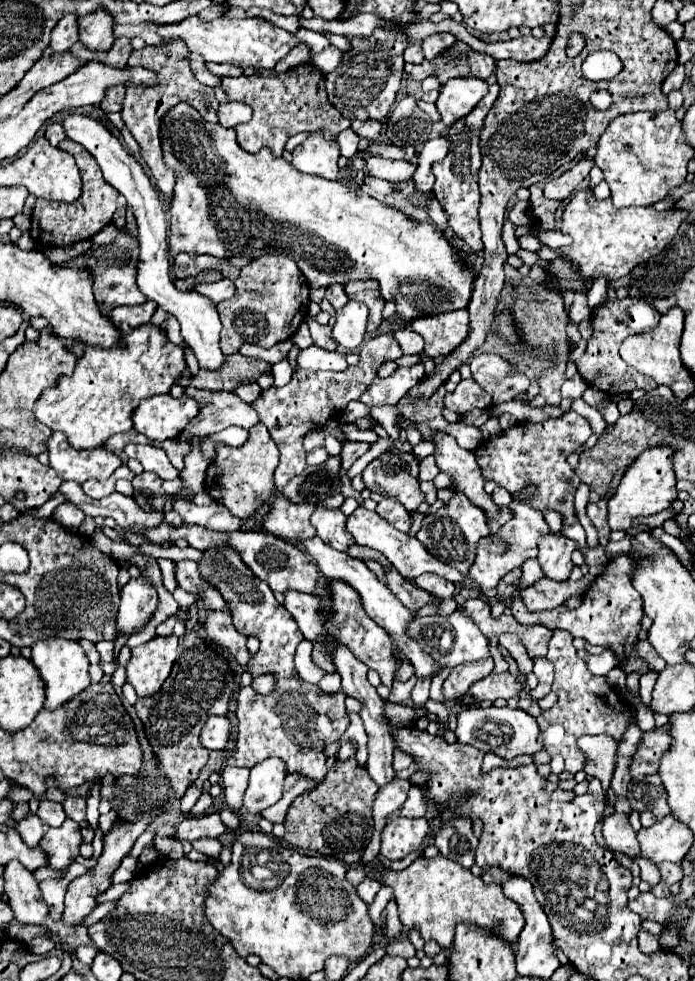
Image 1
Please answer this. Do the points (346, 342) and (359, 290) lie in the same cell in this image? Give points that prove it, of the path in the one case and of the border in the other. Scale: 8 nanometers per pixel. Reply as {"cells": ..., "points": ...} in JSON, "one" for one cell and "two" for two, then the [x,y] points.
{"cells":"two","points":[[350,300],[363,302],[368,307],[368,321],[366,324],[366,332]]}

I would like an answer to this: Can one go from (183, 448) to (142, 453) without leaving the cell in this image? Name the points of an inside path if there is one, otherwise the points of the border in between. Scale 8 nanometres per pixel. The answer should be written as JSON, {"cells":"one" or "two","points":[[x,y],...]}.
{"cells":"two","points":[[157,444],[165,451],[173,467],[180,472]]}

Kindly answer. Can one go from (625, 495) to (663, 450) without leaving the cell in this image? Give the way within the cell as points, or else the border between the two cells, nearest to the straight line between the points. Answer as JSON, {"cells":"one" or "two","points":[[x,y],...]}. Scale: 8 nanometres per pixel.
{"cells":"one","points":[[641,469]]}

